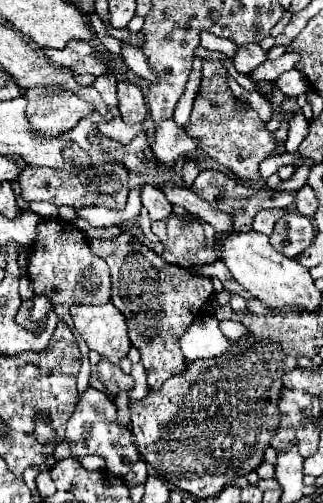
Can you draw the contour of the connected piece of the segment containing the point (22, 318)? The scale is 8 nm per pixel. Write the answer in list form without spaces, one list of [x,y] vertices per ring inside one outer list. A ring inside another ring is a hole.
[[[22,301],[18,313],[16,313],[16,323],[28,331],[34,331],[34,323],[30,321],[30,311],[32,311],[32,301]]]

